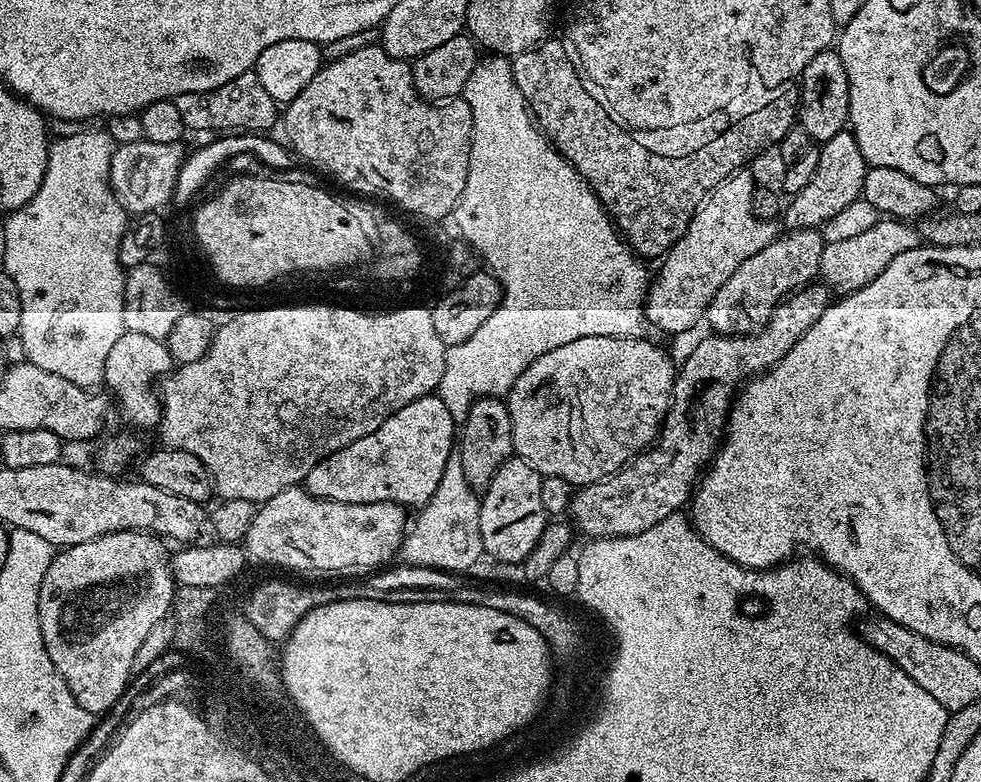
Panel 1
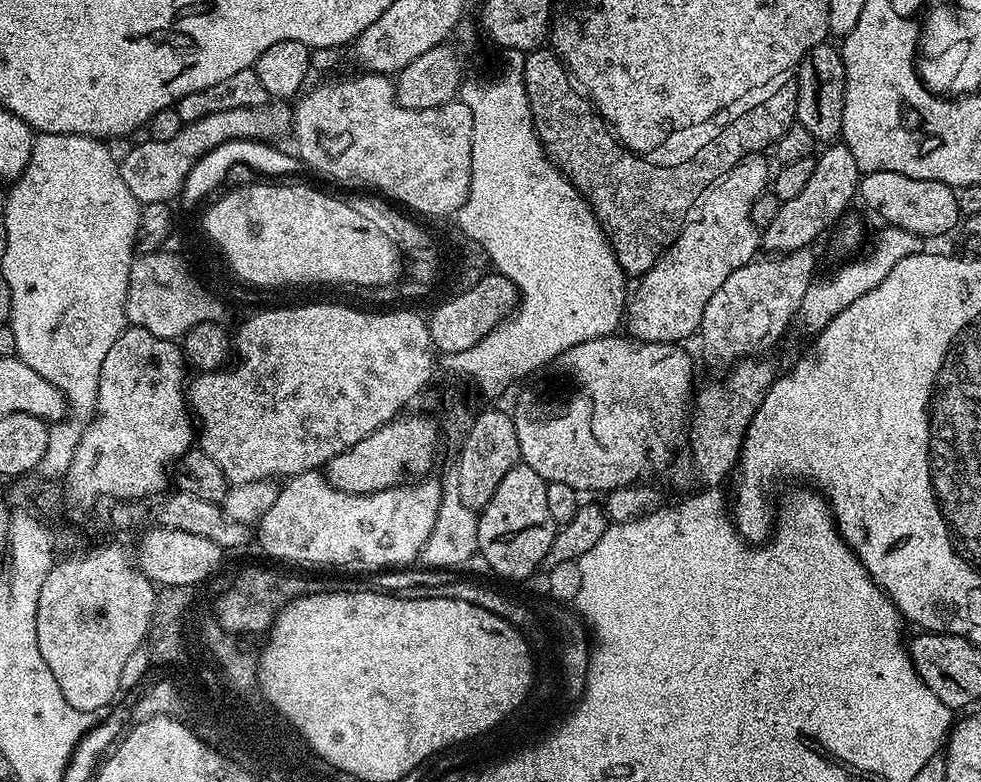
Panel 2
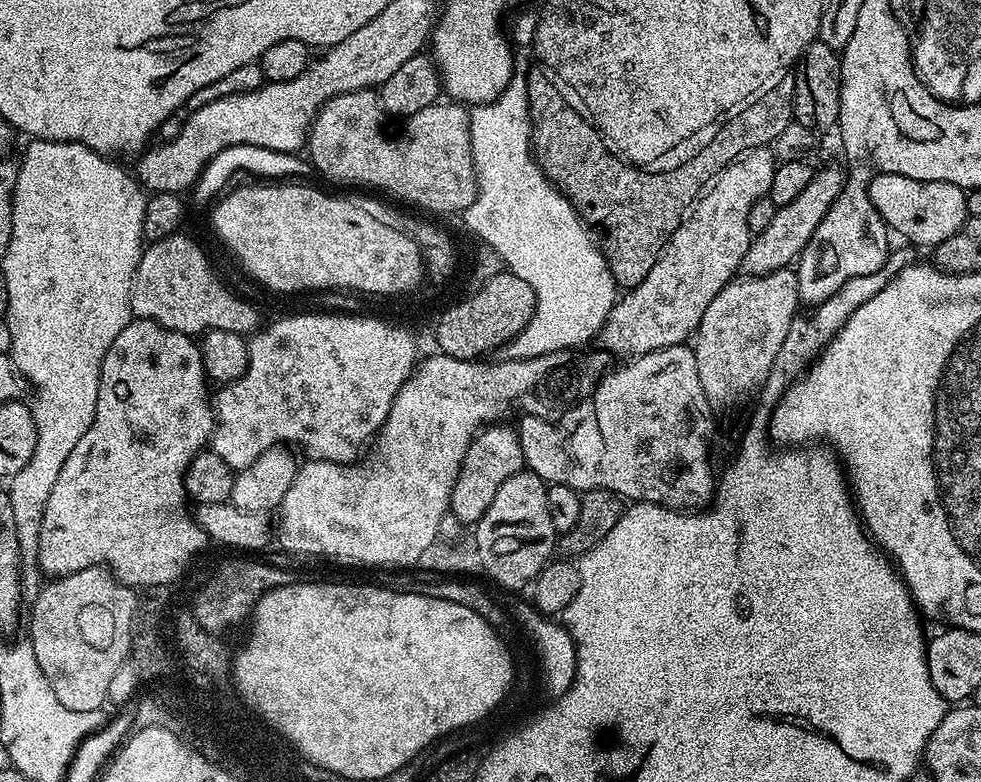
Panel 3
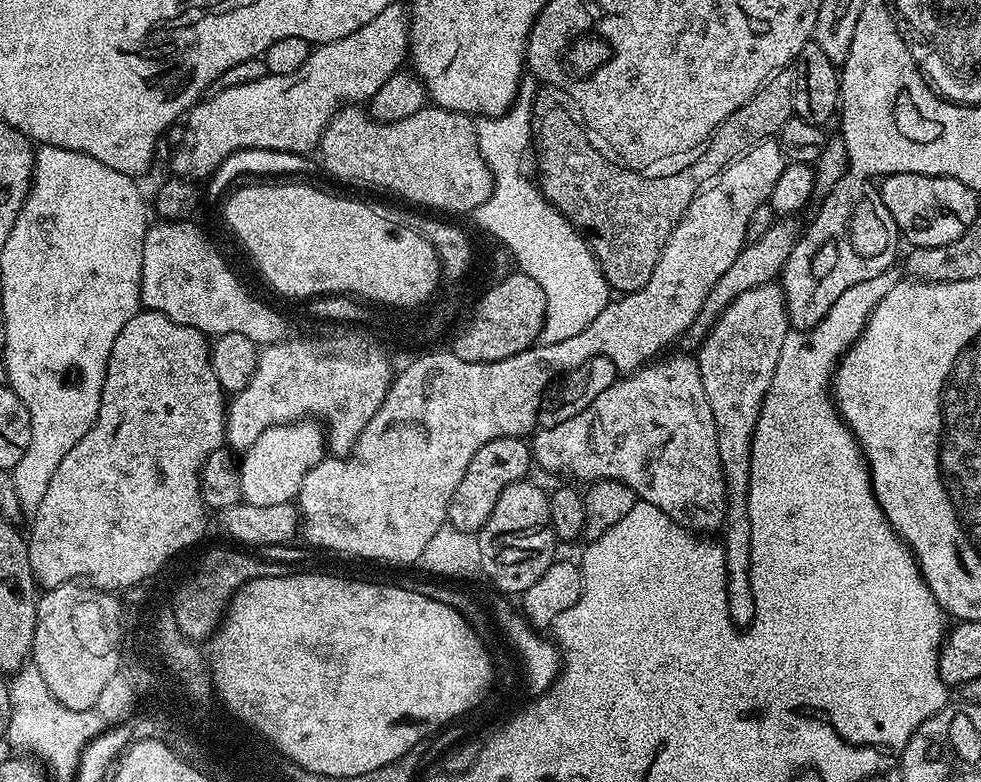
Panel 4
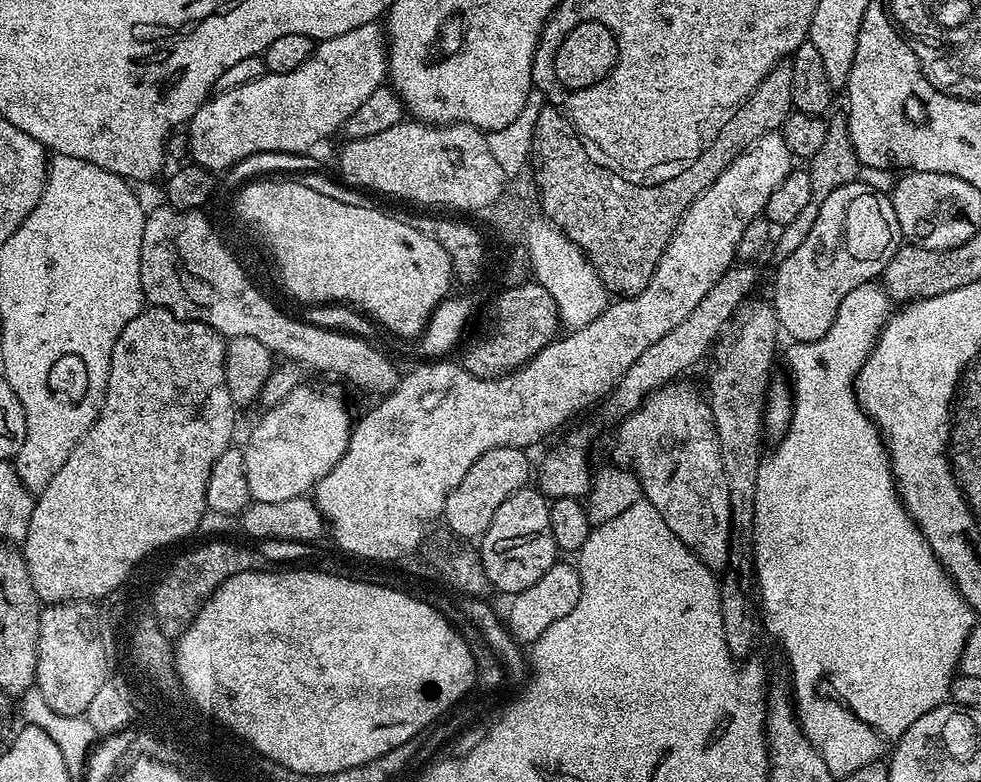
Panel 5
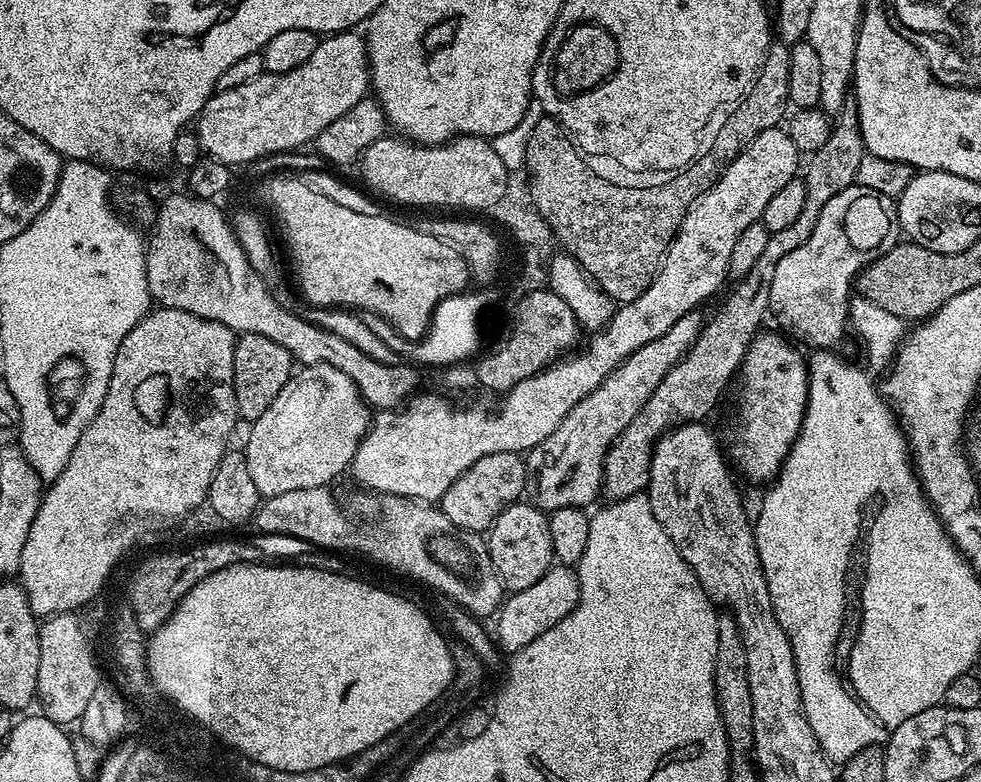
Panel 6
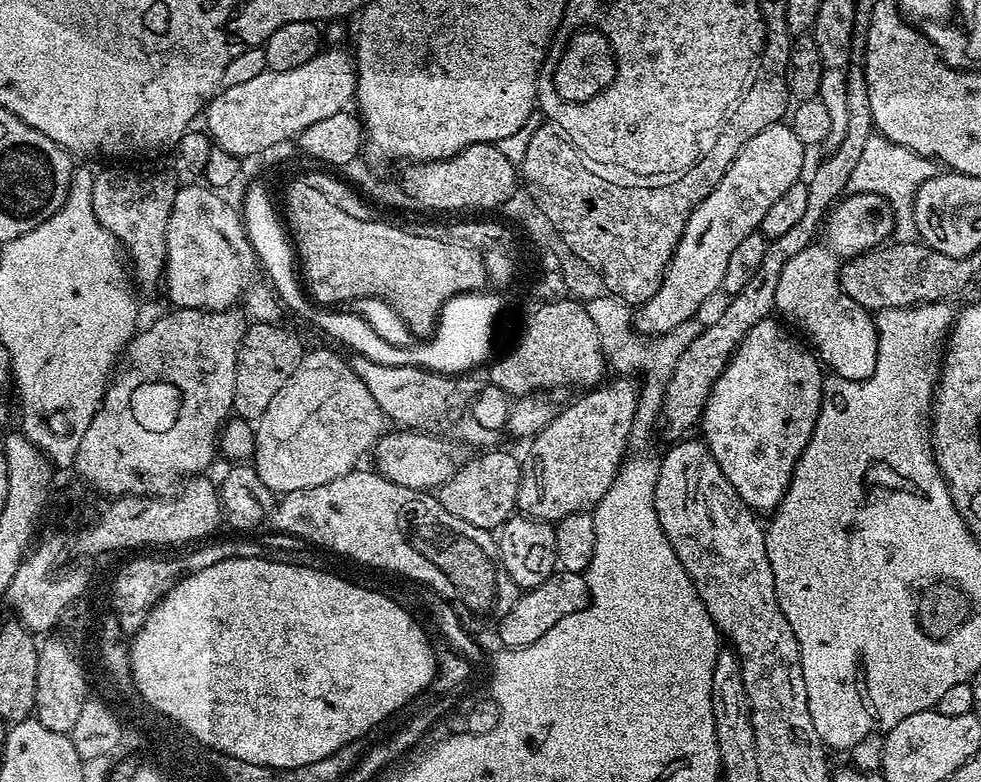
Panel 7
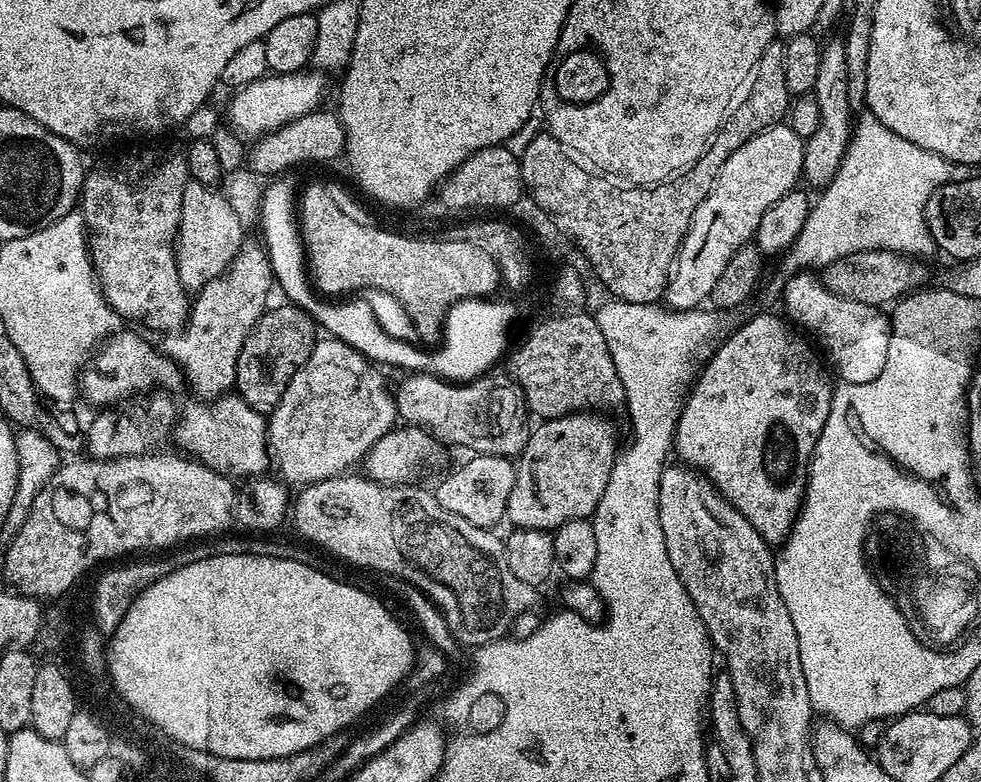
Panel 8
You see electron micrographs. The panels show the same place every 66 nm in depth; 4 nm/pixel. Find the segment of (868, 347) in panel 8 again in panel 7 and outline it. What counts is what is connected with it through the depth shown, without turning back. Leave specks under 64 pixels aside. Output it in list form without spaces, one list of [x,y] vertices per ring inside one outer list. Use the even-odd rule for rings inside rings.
[[[851,193],[829,211],[822,228],[824,240],[813,241],[806,250],[796,254],[778,278],[777,313],[795,331],[802,332],[819,359],[832,368],[836,376],[848,381],[864,381],[873,376],[877,368],[878,340],[875,317],[842,292],[840,265],[842,260],[883,245],[893,232],[894,216],[885,199],[872,193]]]

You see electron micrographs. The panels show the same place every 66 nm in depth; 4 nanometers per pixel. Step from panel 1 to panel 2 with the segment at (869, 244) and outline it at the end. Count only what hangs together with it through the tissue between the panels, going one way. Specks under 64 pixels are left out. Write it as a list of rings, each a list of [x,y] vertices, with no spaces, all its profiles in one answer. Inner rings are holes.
[[[884,226],[881,229],[868,256],[842,265],[829,280],[817,279],[811,284],[806,290],[806,298],[802,298],[802,306],[798,313],[798,328],[800,324],[800,328],[804,332],[809,332],[809,334],[820,332],[839,312],[846,310],[846,306],[850,306],[850,302],[858,302],[858,298],[862,298],[862,294],[874,290],[874,286],[878,286],[878,282],[882,282],[882,278],[886,278],[886,274],[890,274],[890,270],[894,270],[898,261],[902,258],[910,258],[910,254],[925,251],[925,237],[916,236],[913,232],[891,226]]]

